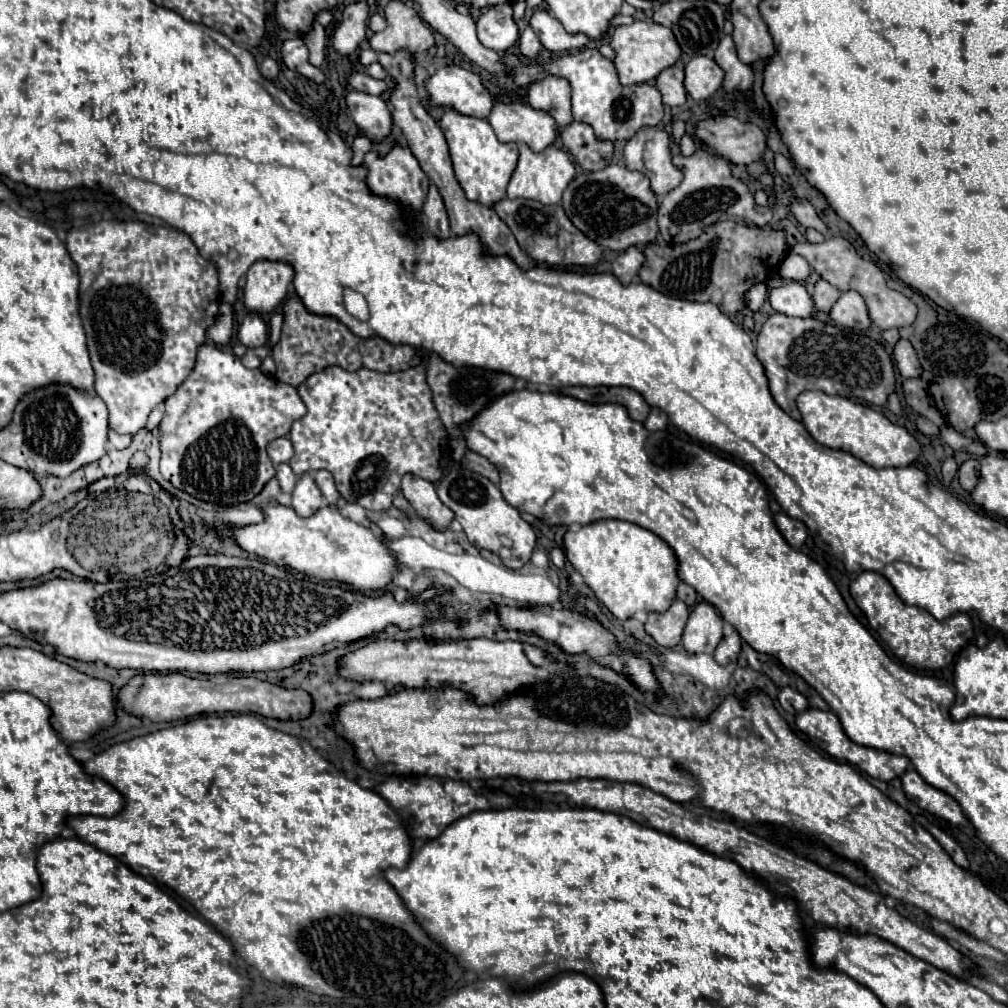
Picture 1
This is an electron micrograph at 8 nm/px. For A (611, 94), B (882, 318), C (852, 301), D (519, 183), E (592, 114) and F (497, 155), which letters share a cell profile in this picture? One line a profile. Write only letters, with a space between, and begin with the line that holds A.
A E
B
C
D
F

